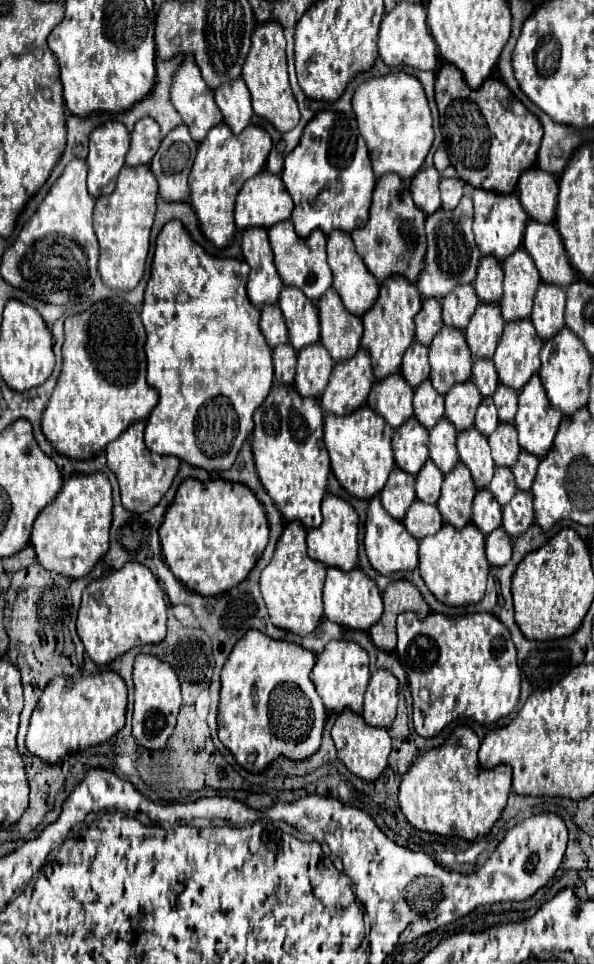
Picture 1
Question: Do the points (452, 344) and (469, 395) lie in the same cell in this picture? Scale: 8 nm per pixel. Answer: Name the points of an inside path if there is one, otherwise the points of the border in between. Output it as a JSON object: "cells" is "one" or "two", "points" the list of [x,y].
{"cells":"two","points":[[444,396],[449,392],[449,389],[453,388],[453,385],[468,381],[471,378]]}

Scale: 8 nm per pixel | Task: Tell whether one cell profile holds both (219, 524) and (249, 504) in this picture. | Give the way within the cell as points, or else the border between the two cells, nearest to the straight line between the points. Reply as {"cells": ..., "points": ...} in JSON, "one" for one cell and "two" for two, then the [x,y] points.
{"cells":"one","points":[[234,510]]}

